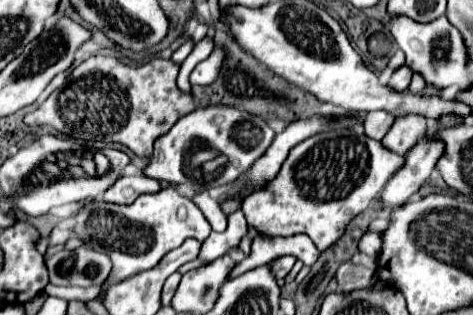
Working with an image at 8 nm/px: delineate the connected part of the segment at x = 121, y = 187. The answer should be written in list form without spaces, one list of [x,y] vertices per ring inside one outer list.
[[[137,175],[137,177],[121,177],[111,189],[107,189],[107,193],[103,195],[105,203],[117,203],[117,205],[131,205],[131,201],[135,201],[139,195],[143,193],[157,193],[161,189],[159,181]]]

